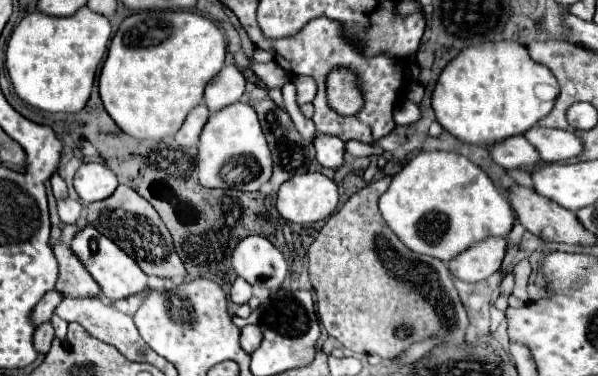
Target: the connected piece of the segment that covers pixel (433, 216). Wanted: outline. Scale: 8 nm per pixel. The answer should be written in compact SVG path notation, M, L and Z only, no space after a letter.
M445 150L413 156L391 180L379 200L387 226L417 254L449 262L471 244L487 236L507 236L515 214L491 178L471 160Z

